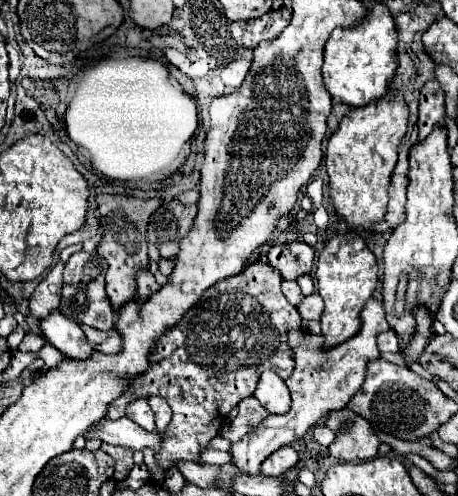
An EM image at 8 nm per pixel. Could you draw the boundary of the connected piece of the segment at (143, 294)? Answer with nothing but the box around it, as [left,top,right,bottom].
[136,270,160,300]

